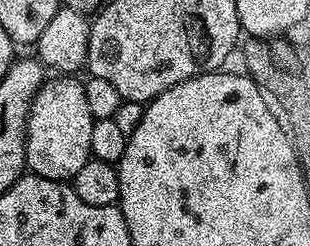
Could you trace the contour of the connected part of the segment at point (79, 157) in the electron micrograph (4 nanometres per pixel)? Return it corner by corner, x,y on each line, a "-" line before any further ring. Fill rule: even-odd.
57,76
46,80
33,97
27,120
25,165
28,173
56,182
72,180
91,157
91,128
94,119
87,105
84,81
73,76

